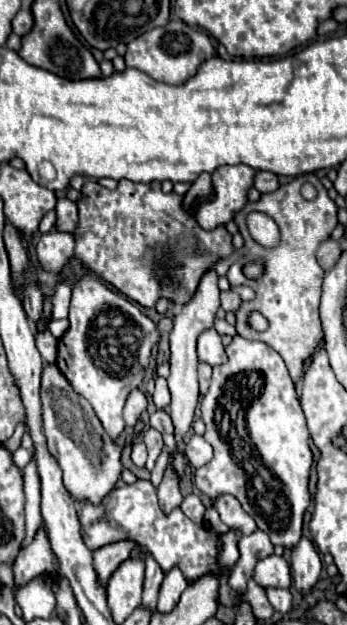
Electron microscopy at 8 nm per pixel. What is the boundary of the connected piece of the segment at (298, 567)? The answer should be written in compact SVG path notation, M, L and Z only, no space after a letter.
M301 538L301 542L291 552L291 574L295 588L307 596L311 588L315 586L319 574L321 574L321 558L313 544L307 538Z

